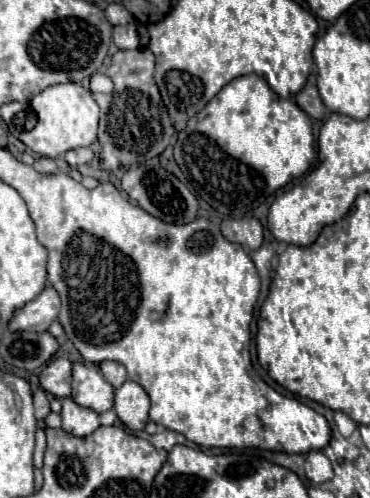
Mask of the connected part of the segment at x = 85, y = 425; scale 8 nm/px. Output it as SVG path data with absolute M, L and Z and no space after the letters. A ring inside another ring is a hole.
M70 396L62 400L62 430L70 436L88 436L100 426L100 416L94 410L78 406Z

